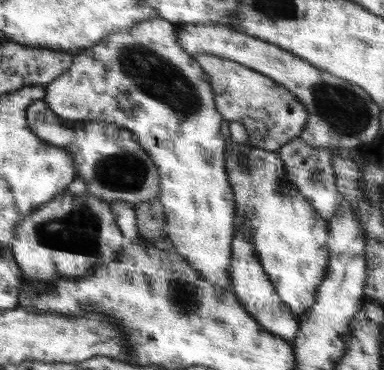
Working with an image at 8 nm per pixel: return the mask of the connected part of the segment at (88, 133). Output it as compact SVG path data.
M37 100L32 109L28 109L27 122L32 129L36 129L36 133L40 133L43 141L76 153L76 165L80 165L80 179L86 183L86 193L108 204L124 201L135 206L143 201L159 200L157 165L138 145L129 129L108 122L64 120L42 100Z

